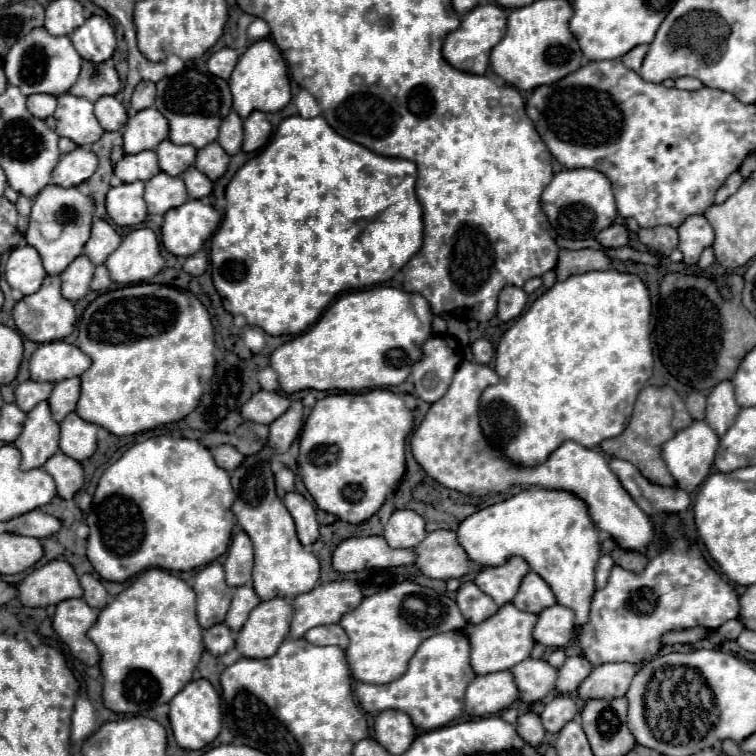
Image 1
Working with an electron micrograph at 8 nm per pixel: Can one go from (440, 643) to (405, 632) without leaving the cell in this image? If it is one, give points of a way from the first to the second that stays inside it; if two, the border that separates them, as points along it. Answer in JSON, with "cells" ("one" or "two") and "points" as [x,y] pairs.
{"cells":"two","points":[[353,681],[378,685],[393,682],[393,680],[397,680],[407,671],[409,662],[415,655],[417,648],[427,638],[443,632],[462,631]]}

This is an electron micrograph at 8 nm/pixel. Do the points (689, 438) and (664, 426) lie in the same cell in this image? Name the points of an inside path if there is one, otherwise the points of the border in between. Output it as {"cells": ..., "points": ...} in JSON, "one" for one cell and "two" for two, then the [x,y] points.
{"cells":"two","points":[[668,472],[667,465],[664,465],[664,460],[661,458],[663,444],[673,438],[677,432],[688,428],[694,420]]}

